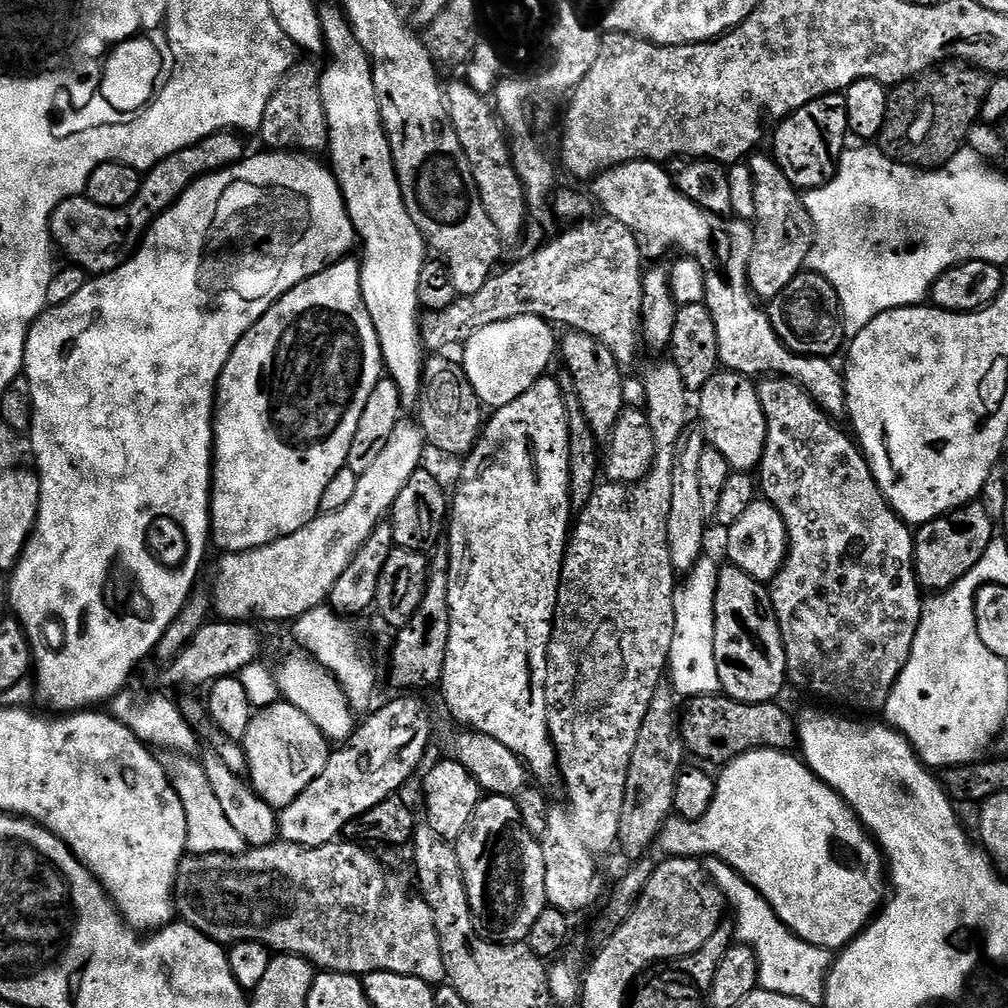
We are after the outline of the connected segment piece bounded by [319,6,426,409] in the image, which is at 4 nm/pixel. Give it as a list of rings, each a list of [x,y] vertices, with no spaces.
[[[339,6],[320,8],[324,47],[328,65],[319,73],[322,106],[326,110],[328,123],[328,151],[332,156],[330,171],[340,184],[340,192],[348,207],[352,224],[356,227],[358,241],[358,263],[360,265],[360,285],[366,310],[374,322],[378,342],[387,375],[398,386],[401,405],[405,409],[415,409],[420,402],[422,370],[426,359],[426,349],[420,340],[420,317],[422,309],[418,298],[418,274],[426,259],[424,235],[418,230],[414,218],[404,201],[400,183],[396,177],[396,167],[392,161],[392,151],[388,145],[388,135],[384,133],[384,123],[378,110],[378,94],[374,90],[372,67],[368,65],[368,56],[362,50],[354,30],[350,26],[344,9]]]

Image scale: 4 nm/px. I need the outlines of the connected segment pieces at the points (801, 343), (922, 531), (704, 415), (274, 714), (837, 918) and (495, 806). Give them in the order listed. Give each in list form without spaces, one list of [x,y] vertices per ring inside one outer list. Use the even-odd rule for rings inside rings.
[[[801,271],[794,277],[790,286],[782,290],[766,308],[770,322],[778,334],[778,338],[790,350],[803,356],[835,357],[835,352],[845,343],[844,325],[840,315],[838,294],[826,278],[817,272]]]
[[[983,503],[963,504],[944,516],[932,520],[929,524],[921,524],[915,529],[912,545],[912,566],[916,569],[916,581],[928,594],[939,594],[948,591],[962,574],[974,570],[978,558],[986,554],[990,542],[994,538],[994,521],[986,514]]]
[[[718,370],[710,382],[700,389],[699,427],[704,430],[707,447],[718,450],[731,466],[733,473],[751,473],[759,469],[766,446],[768,419],[762,414],[762,402],[758,402],[756,384],[747,376],[736,372]]]
[[[287,702],[269,704],[255,713],[246,730],[242,745],[248,759],[247,779],[270,807],[285,808],[322,770],[326,770],[326,762],[330,755],[329,741],[306,718],[300,710]]]
[[[759,748],[753,752],[742,754],[738,758],[731,760],[729,764],[723,765],[719,769],[720,776],[718,775],[716,780],[716,793],[710,802],[710,810],[706,810],[704,817],[695,822],[679,818],[669,818],[660,831],[658,848],[661,848],[665,852],[663,855],[668,858],[708,857],[726,862],[731,868],[738,870],[738,874],[742,874],[742,878],[746,878],[746,882],[750,882],[758,889],[762,894],[762,898],[766,898],[766,902],[775,912],[776,917],[798,938],[802,938],[819,948],[843,950],[847,948],[849,942],[855,940],[872,923],[882,907],[882,901],[886,896],[886,861],[880,851],[880,845],[872,839],[868,829],[861,824],[852,807],[829,784],[824,784],[820,781],[808,769],[803,759],[797,758],[795,755],[793,756],[788,752],[775,752],[769,748]],[[767,784],[769,796],[768,800],[763,800],[760,795],[763,794],[764,787]]]
[[[485,795],[474,810],[466,830],[462,830],[460,837],[454,841],[454,847],[462,878],[466,882],[472,920],[481,929],[488,928],[487,935],[495,943],[519,944],[527,941],[530,926],[534,926],[538,914],[542,914],[542,910],[549,907],[546,898],[546,862],[543,843],[530,835],[526,826],[522,826],[522,814],[518,814],[515,799],[511,796]]]

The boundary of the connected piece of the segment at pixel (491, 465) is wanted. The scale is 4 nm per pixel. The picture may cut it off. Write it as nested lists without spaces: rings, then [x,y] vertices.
[[[541,378],[537,380],[522,398],[514,398],[506,406],[495,409],[487,417],[482,435],[472,451],[463,461],[464,469],[460,472],[460,485],[456,488],[456,496],[450,500],[450,515],[446,521],[446,547],[448,550],[448,609],[450,610],[450,634],[446,646],[446,662],[442,666],[442,674],[438,691],[444,695],[444,704],[448,712],[456,720],[461,720],[465,729],[481,732],[490,738],[498,738],[506,750],[519,756],[524,761],[527,771],[536,775],[535,783],[557,783],[558,765],[556,748],[552,745],[552,736],[548,732],[548,707],[546,706],[546,670],[548,669],[548,647],[552,637],[552,622],[556,619],[556,599],[560,589],[560,571],[564,565],[564,550],[568,546],[570,535],[570,501],[568,499],[568,463],[570,462],[570,430],[568,415],[562,398],[559,379]]]

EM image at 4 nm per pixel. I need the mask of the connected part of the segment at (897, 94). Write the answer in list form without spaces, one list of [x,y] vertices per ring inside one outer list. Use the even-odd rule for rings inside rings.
[[[937,66],[929,68],[920,76],[911,76],[909,80],[903,80],[888,94],[886,122],[882,122],[882,130],[878,137],[880,151],[886,153],[897,164],[912,164],[915,168],[943,168],[952,161],[954,154],[958,154],[960,148],[969,143],[968,135],[980,120],[982,102],[986,102],[989,83],[989,73],[971,66]]]

